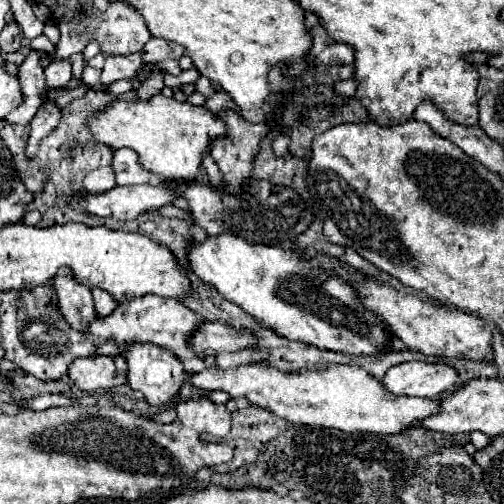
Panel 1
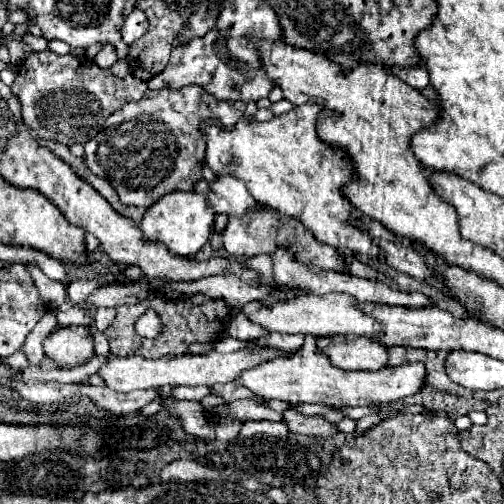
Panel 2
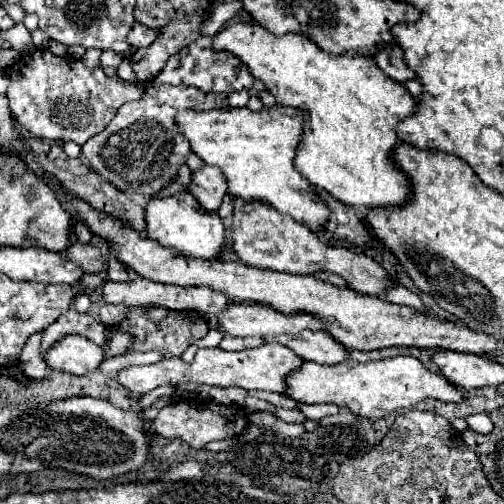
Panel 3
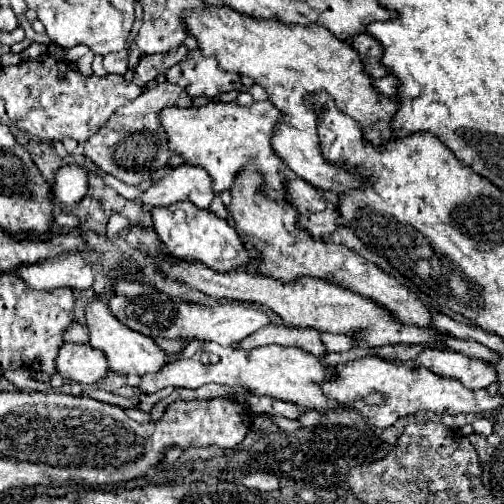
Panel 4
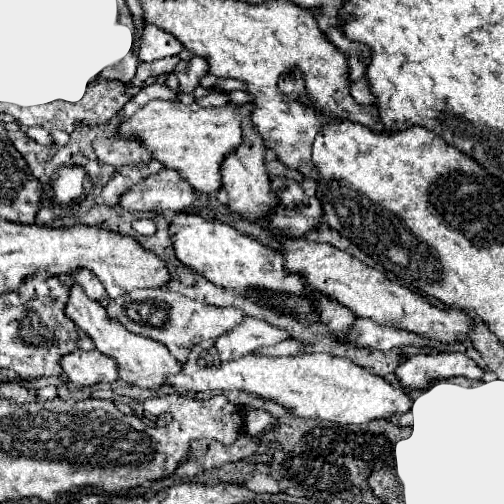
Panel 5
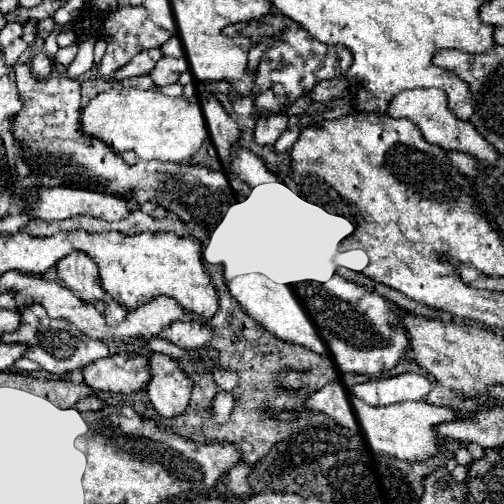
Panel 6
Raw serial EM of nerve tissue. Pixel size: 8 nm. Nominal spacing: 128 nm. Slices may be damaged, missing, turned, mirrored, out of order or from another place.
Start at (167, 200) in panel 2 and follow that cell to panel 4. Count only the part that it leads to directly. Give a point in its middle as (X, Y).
(191, 234)

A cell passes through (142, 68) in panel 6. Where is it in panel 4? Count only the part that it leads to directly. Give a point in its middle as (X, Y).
(115, 63)

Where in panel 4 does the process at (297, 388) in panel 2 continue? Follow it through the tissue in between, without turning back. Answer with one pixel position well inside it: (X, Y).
(409, 391)

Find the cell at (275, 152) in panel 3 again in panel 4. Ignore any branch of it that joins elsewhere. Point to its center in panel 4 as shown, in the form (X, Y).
(220, 137)

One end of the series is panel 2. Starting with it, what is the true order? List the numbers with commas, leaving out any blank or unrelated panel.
2, 3, 4, 5, 1, 6

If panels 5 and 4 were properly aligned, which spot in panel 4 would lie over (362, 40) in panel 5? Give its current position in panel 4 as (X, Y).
(362, 40)

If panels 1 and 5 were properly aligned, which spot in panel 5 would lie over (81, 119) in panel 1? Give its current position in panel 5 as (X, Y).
(81, 119)

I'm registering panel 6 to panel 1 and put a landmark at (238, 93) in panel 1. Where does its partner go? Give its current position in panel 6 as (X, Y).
(228, 97)

